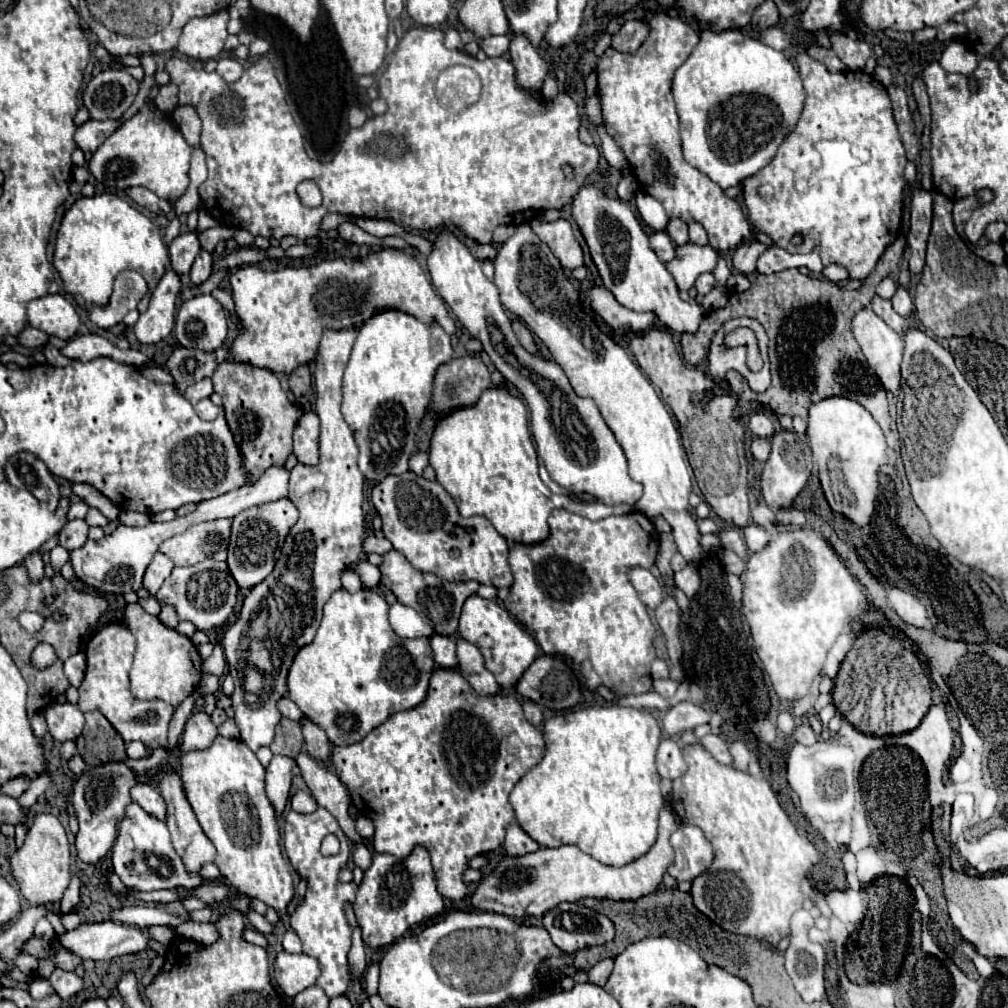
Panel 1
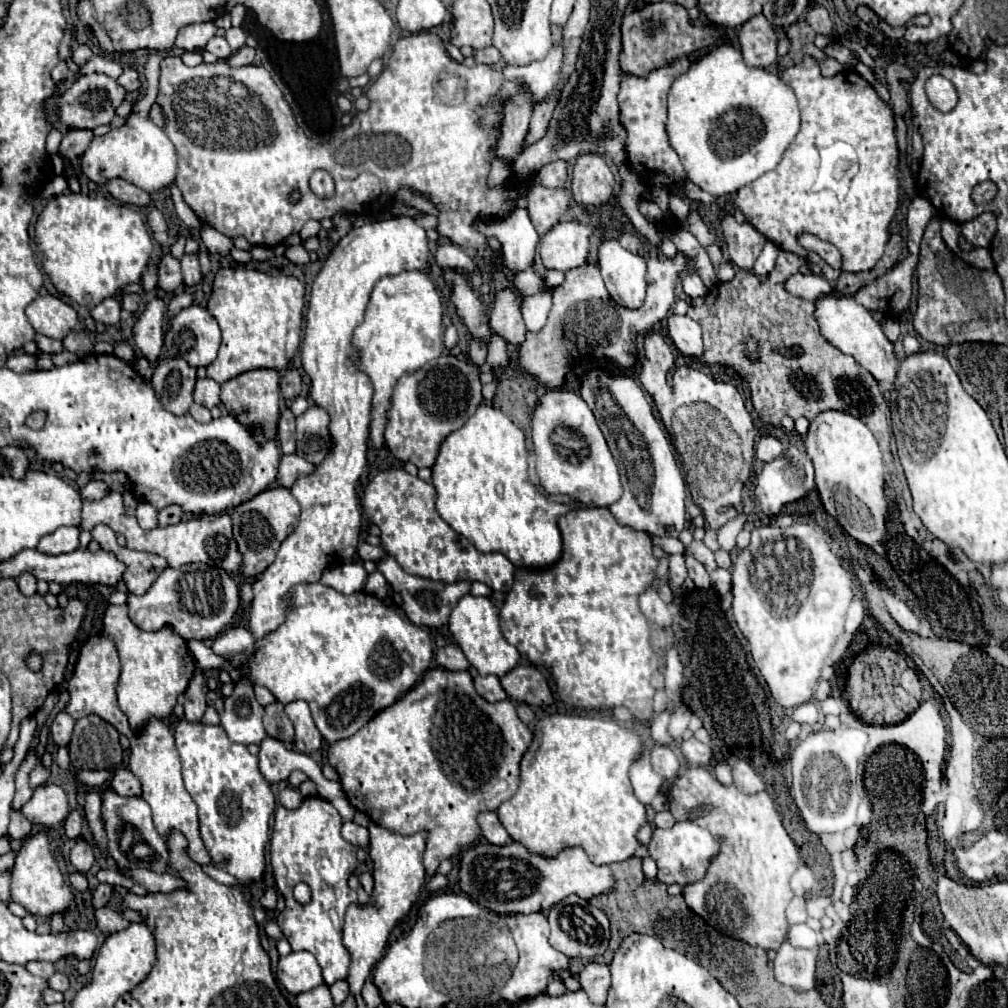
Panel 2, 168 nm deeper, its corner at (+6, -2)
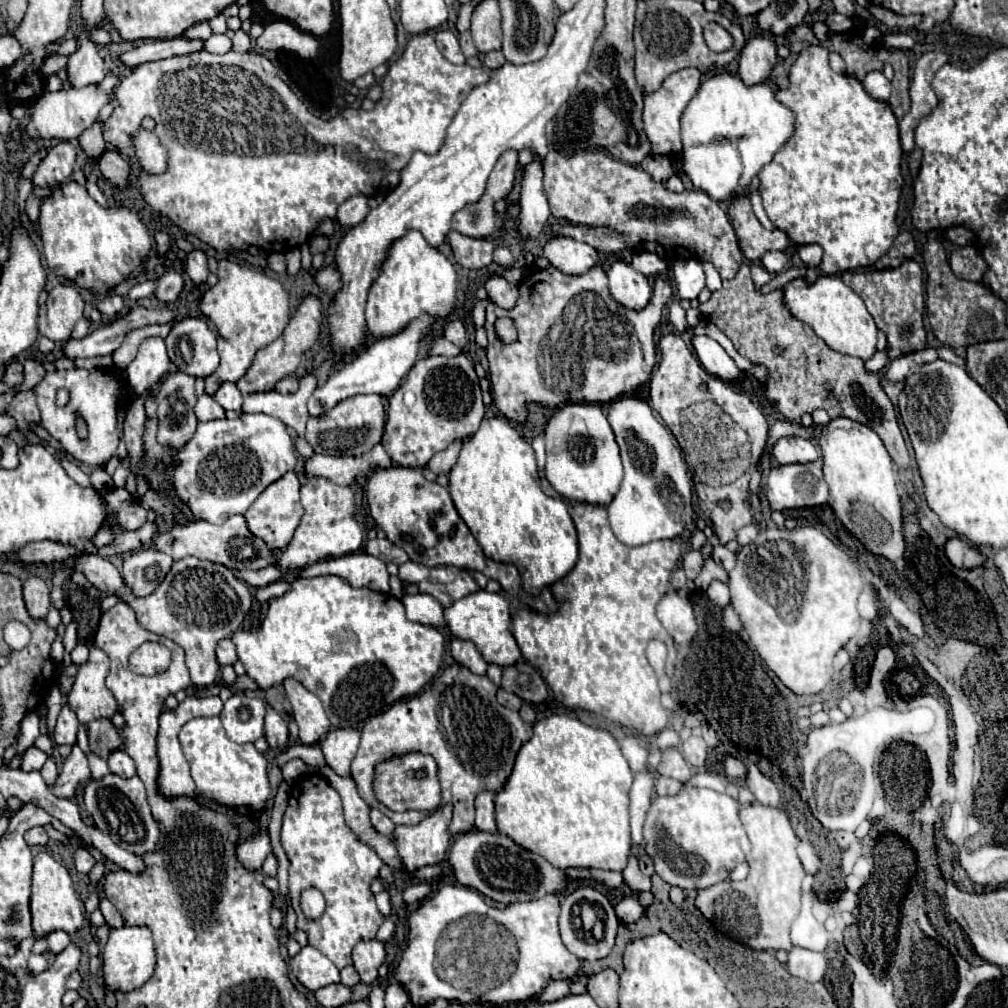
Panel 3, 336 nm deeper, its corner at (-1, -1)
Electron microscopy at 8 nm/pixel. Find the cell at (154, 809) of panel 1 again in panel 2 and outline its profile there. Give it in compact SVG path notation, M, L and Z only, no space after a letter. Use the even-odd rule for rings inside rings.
M116 770L114 778L112 778L112 788L116 794L128 796L128 798L134 794L142 796L142 784L130 770Z

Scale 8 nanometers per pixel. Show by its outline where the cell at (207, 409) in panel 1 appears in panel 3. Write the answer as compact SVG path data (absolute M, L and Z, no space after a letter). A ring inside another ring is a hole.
M203 395L197 399L195 415L199 421L213 421L213 419L223 419L225 409L221 409L221 405L217 405L217 401L213 401L213 397Z

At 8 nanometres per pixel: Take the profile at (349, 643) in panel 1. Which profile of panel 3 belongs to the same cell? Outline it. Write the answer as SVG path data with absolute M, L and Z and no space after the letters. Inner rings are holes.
M327 575L327 577L313 577L313 579L295 579L293 581L293 589L287 591L283 597L277 597L271 601L271 607L259 627L259 631L251 633L247 629L241 629L237 631L233 637L233 643L237 645L237 655L241 657L243 665L245 665L245 671L247 675L257 681L257 685L261 689L267 689L271 685L277 685L281 683L285 677L295 677L297 681L301 681L311 693L315 693L323 707L325 707L325 713L331 721L333 727L357 727L359 721L367 721L369 717L375 717L379 713L383 713L391 703L399 701L401 697L407 697L407 695L417 695L417 691L421 691L439 671L441 667L441 661L443 661L443 633L437 629L437 627L431 627L431 625L421 625L421 623L411 623L407 617L405 617L405 607L403 603L393 597L391 593L379 593L379 591L373 591L373 589L365 589L365 587L353 587L349 585L345 579L337 577L337 575Z

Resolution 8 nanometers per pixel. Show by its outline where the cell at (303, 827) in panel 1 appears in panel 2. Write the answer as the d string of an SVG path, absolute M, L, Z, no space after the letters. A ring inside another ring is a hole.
M306 798L298 810L276 808L270 840L276 886L286 898L286 910L278 914L276 922L294 952L306 950L316 956L326 986L346 980L350 970L350 952L342 942L342 928L344 912L352 896L356 896L356 892L348 888L348 876L356 868L356 848L342 838L340 828L340 814L330 802L324 798ZM300 882L308 884L312 890L312 900L308 904L296 902L292 894L294 886Z

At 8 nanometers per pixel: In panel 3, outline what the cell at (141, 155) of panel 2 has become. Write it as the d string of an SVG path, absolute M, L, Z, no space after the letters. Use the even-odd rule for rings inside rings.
M141 129L139 135L135 137L135 149L141 161L141 167L147 173L163 173L167 169L167 151L159 143L155 133Z

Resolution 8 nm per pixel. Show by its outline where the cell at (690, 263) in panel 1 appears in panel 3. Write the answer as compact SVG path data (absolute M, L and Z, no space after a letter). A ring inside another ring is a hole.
M551 265L547 269L537 269L527 273L519 283L519 299L513 309L501 309L495 303L487 305L487 321L485 321L485 331L489 337L487 361L491 369L491 395L499 417L523 425L527 421L529 403L539 403L549 409L557 409L573 401L609 405L617 397L635 393L651 377L655 365L653 331L661 319L661 311L667 305L669 297L671 297L671 285L659 277L655 281L653 299L649 301L649 305L643 311L629 311L609 295L607 275L601 265L595 265L591 271L577 277L565 275ZM497 317L511 317L517 323L519 337L515 343L505 345L499 341L493 327Z

